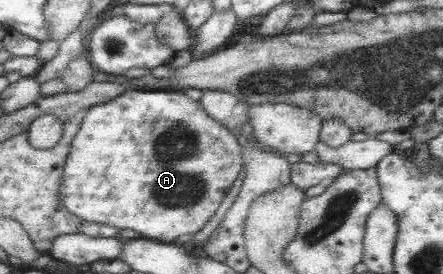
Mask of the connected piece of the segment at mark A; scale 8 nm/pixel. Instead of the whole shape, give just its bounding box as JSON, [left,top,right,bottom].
[59,90,241,243]

